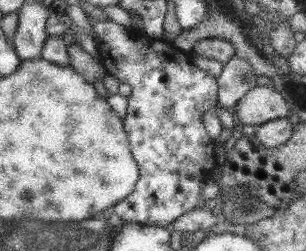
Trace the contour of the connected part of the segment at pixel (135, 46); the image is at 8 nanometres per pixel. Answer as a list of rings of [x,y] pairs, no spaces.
[[[108,17],[102,20],[86,18],[92,24],[90,30],[94,32],[99,62],[107,74],[117,79],[127,96],[126,115],[121,121],[131,156],[139,169],[139,179],[134,189],[125,199],[114,204],[114,213],[122,223],[166,228],[180,215],[208,205],[200,199],[199,192],[202,184],[212,178],[218,152],[202,125],[201,117],[217,103],[217,81],[194,66],[190,55],[174,48],[171,43],[152,40],[129,27],[114,23]]]

